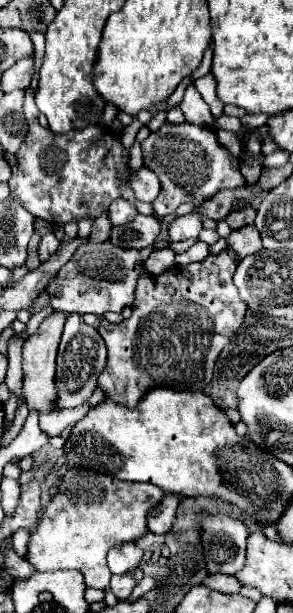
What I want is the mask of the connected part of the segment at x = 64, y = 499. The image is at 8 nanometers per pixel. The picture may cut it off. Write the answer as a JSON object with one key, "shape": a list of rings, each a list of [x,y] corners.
{"shape":[[[68,470],[62,476],[60,488],[50,506],[44,510],[38,528],[30,534],[28,560],[38,572],[70,568],[84,574],[87,587],[104,590],[109,587],[111,572],[106,566],[106,554],[112,546],[136,542],[148,534],[146,518],[152,508],[166,496],[154,484],[126,484],[112,476],[102,476],[86,470]]]}

